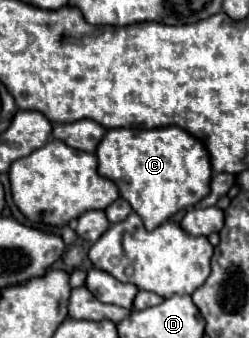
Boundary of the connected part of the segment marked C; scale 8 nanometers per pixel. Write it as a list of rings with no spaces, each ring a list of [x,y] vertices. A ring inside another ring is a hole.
[[[180,127],[110,129],[100,141],[96,157],[98,157],[98,173],[106,179],[112,179],[118,185],[122,199],[126,199],[132,205],[132,209],[142,217],[142,223],[148,231],[168,221],[174,213],[196,205],[210,193],[210,181],[212,181],[210,153],[206,151],[200,139],[196,139],[194,135],[190,135]]]

